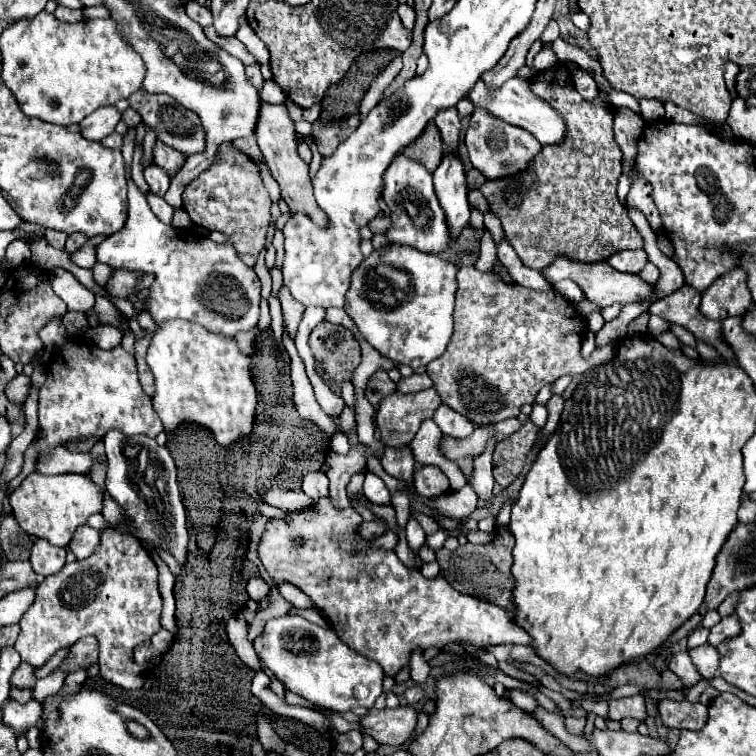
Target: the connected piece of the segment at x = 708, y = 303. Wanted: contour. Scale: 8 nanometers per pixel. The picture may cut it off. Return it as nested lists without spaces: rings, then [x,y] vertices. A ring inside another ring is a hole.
[[[737,268],[723,274],[701,294],[701,314],[711,320],[743,316],[753,306],[747,288],[747,274]]]

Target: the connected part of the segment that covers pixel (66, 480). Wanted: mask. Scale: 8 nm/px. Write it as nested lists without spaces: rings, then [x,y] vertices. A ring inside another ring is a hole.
[[[37,472],[29,474],[17,490],[9,496],[13,516],[19,528],[31,536],[45,538],[53,546],[67,546],[73,538],[73,532],[79,524],[87,524],[87,518],[95,512],[101,512],[103,492],[89,482],[85,474],[59,474],[59,476],[41,476]]]

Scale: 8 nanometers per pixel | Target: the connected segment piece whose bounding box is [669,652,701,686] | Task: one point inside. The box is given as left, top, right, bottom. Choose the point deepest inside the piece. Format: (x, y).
(681, 664)

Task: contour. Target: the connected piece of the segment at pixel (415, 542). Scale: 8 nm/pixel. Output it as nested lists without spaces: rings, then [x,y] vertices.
[[[411,518],[407,522],[407,526],[405,526],[405,532],[407,532],[407,542],[409,542],[411,550],[417,552],[425,544],[425,538],[427,538],[425,532],[423,532],[423,528],[421,528],[421,524],[415,518]]]

